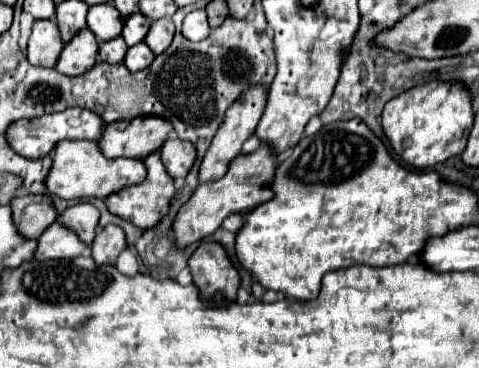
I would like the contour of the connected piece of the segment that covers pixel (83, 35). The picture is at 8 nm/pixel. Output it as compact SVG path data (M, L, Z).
M85 28L75 36L75 40L71 40L71 44L65 44L55 68L65 76L81 76L83 72L89 72L95 66L97 52L99 42L95 34Z

